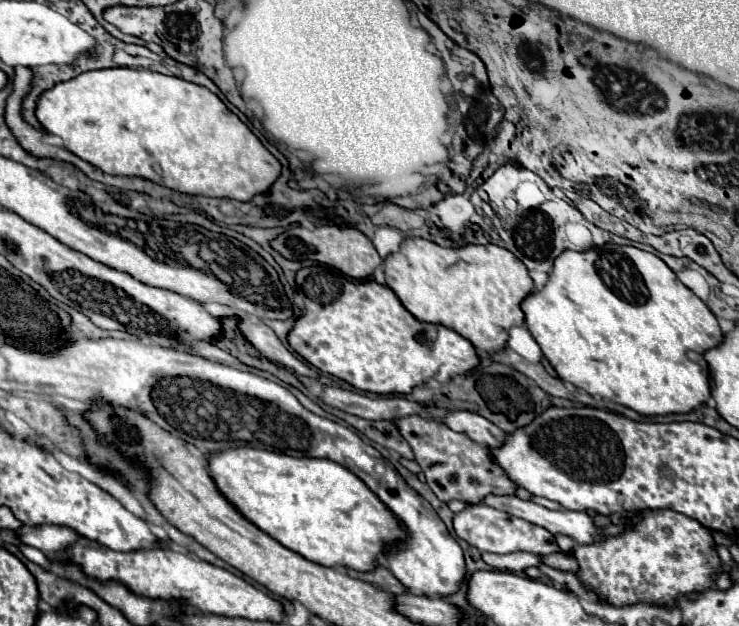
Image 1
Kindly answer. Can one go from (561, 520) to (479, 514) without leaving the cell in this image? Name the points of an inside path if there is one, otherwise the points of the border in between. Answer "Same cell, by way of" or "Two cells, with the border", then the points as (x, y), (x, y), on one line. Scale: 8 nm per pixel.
Two cells, with the border (482, 504), (509, 513), (509, 515), (514, 515), (519, 519), (525, 519), (525, 521), (534, 523), (539, 527), (544, 527), (554, 536)

